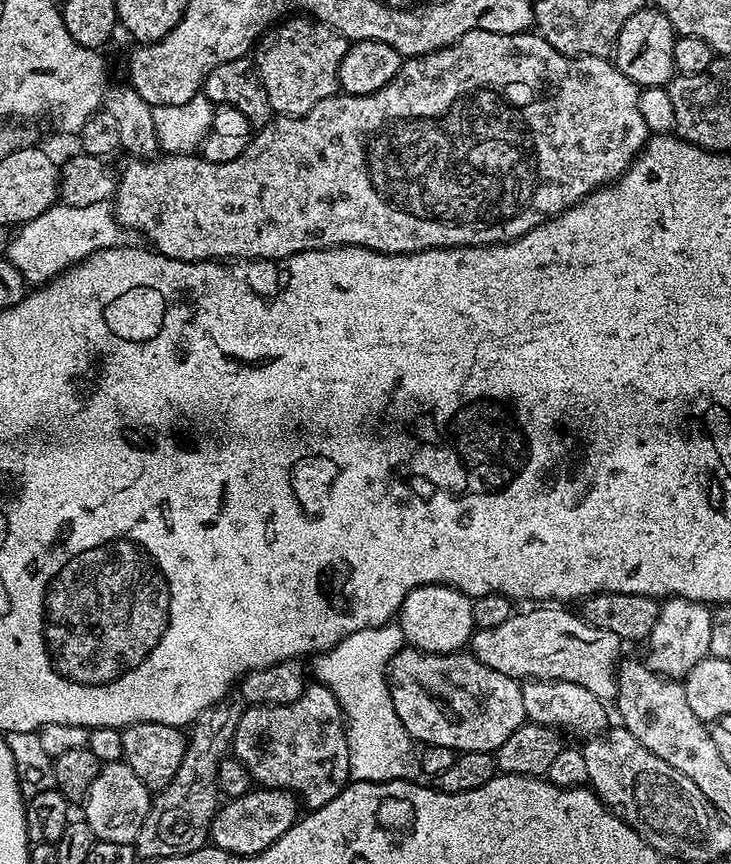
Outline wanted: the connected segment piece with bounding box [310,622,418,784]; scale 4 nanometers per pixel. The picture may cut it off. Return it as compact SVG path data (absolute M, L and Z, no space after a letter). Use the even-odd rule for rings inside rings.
M389 622L377 628L358 630L342 638L342 642L338 642L333 648L311 657L310 672L315 683L325 684L338 698L344 711L344 723L348 725L350 746L350 777L353 781L381 784L391 780L412 780L417 775L418 748L406 726L402 726L398 710L394 710L392 688L388 685L388 665L391 664L394 654L403 647L405 647L404 635L399 623Z

